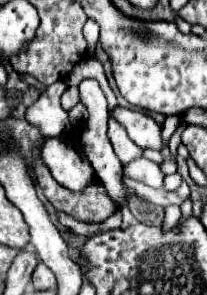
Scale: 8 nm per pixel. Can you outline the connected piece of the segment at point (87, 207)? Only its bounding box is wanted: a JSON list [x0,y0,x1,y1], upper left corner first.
[32,147,120,223]

